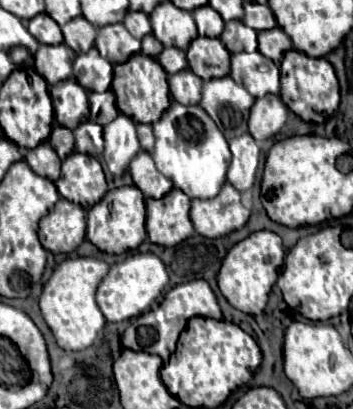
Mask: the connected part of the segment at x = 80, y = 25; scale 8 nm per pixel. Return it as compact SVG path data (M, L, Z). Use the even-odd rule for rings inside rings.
M77 16L73 20L69 20L63 28L63 38L65 38L65 44L69 48L73 48L77 54L83 54L87 52L93 44L95 44L95 36L97 36L97 30L91 22L87 22L83 16Z

